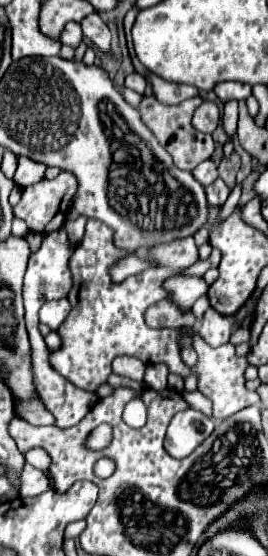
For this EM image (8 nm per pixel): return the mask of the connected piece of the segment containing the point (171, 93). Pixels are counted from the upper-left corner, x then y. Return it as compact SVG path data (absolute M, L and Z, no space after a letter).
M131 49L131 59L133 59L133 65L135 65L135 71L137 71L139 75L145 75L147 83L151 85L153 97L155 97L157 101L161 101L163 105L179 105L179 103L183 103L185 99L193 99L193 97L199 95L199 91L193 86L187 86L187 91L175 91L175 85L169 85L167 81L155 77L151 71L147 71L147 69L139 63L139 59L137 59L137 55L133 53L133 49Z

